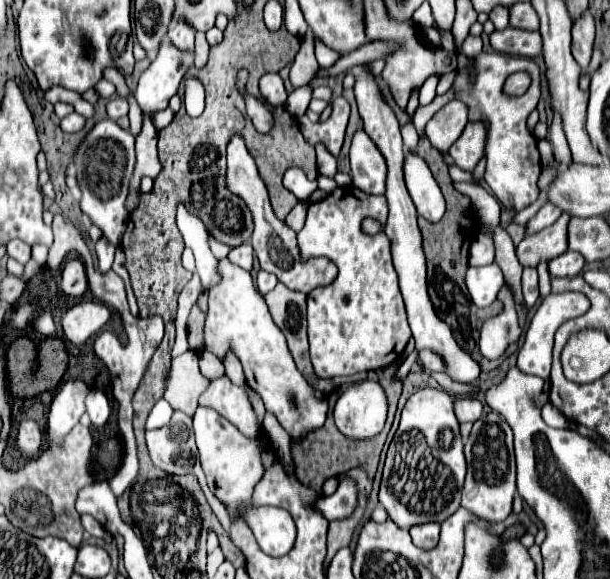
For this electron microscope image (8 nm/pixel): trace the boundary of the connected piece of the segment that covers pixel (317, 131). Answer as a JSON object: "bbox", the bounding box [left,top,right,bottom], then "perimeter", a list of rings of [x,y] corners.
{"bbox":[301,97,349,157],"perimeter":[[[335,97],[331,99],[329,119],[323,123],[301,123],[301,131],[311,145],[321,141],[337,157],[343,145],[347,119],[349,119],[349,103],[343,97]]]}

